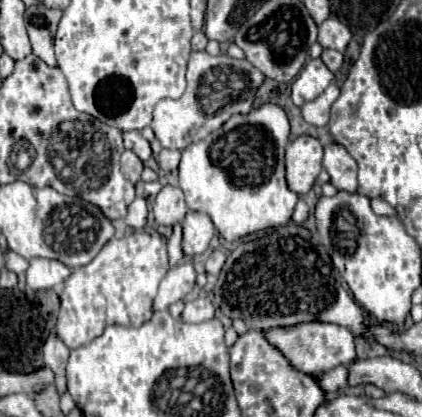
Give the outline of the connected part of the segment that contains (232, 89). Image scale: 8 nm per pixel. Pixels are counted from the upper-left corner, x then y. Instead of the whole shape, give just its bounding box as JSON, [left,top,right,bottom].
[151,50,263,150]

